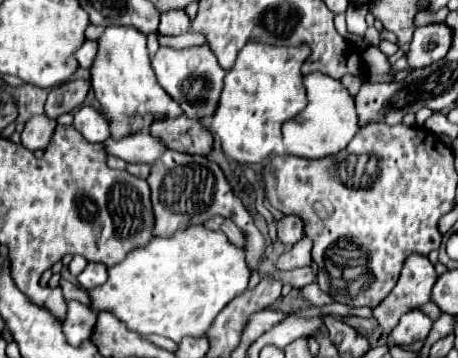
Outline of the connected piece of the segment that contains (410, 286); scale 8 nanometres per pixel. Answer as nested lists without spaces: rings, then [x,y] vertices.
[[[410,255],[404,263],[402,275],[392,289],[392,293],[374,309],[374,317],[380,327],[390,333],[394,323],[398,323],[400,315],[412,311],[432,299],[432,287],[438,275],[434,265],[424,255]]]

